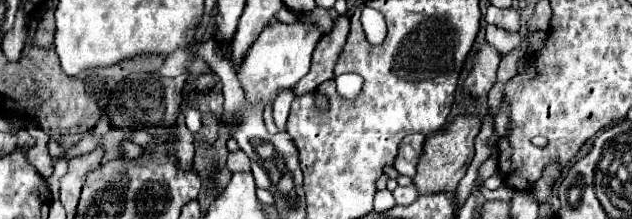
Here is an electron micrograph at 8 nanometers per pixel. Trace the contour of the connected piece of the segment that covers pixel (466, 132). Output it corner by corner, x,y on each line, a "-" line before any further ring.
458,115
448,129
440,129
424,143
424,153
418,161
418,173
414,177
414,183
418,187
420,195
438,193
446,189
456,189
460,179
466,175
466,169
474,157
474,137
478,135
482,125
480,115

